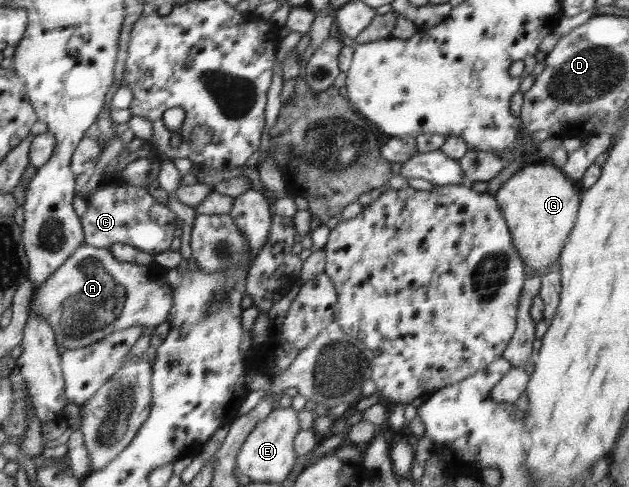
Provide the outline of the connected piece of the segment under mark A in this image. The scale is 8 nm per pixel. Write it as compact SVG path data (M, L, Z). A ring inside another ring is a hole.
M84 243L73 253L47 281L31 294L28 313L46 318L55 331L57 344L62 350L79 348L99 342L118 330L132 326L158 326L168 320L175 289L168 281L168 269L153 263L147 265L123 262L109 249L93 247Z

